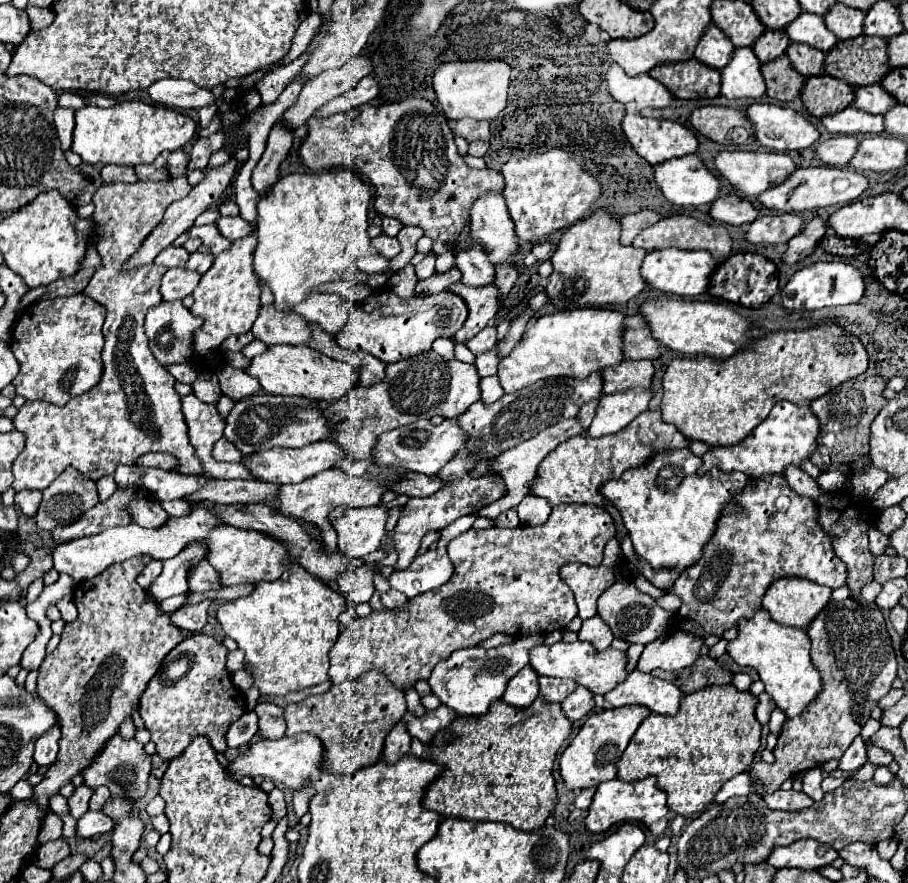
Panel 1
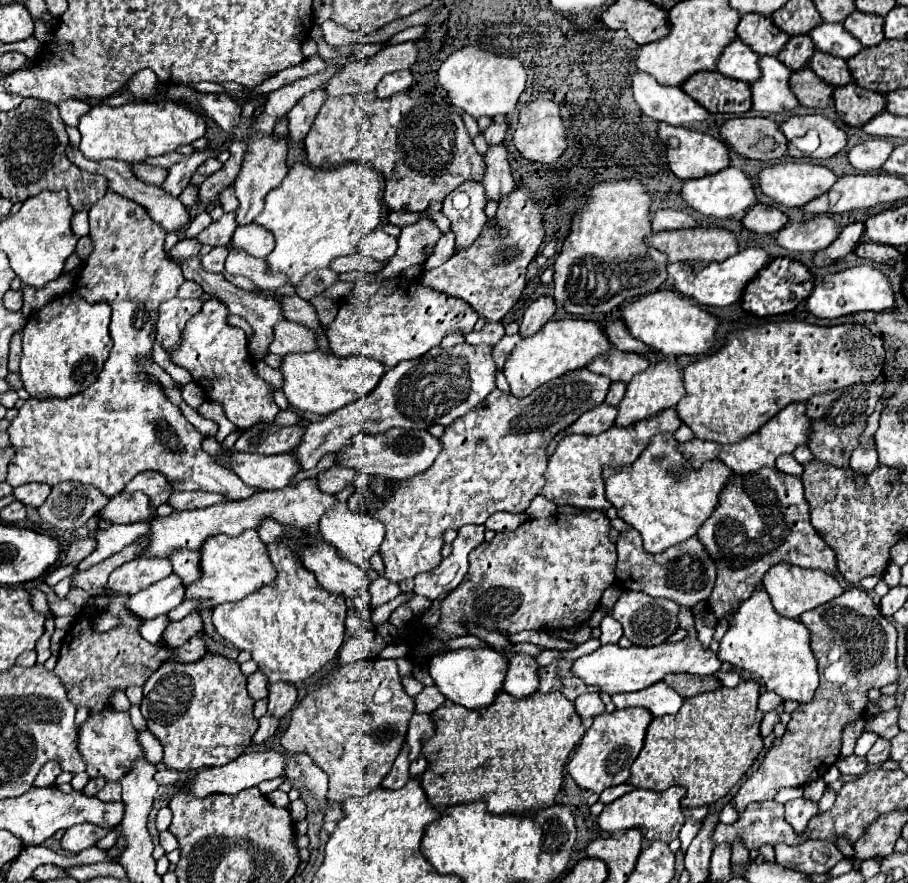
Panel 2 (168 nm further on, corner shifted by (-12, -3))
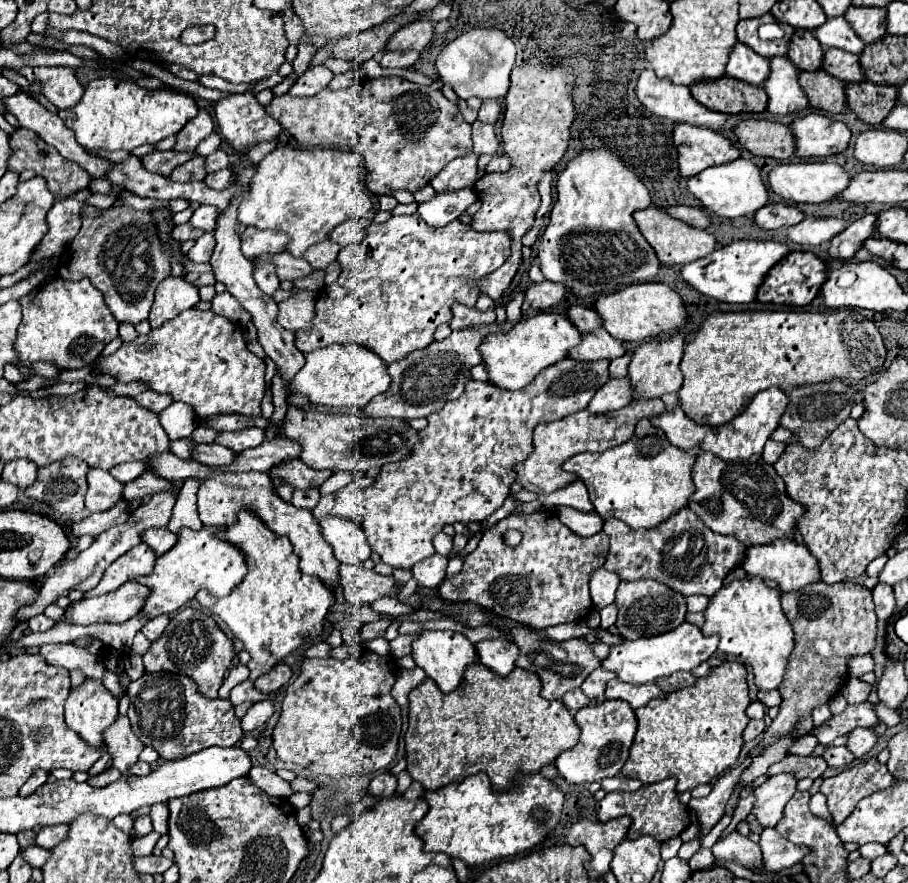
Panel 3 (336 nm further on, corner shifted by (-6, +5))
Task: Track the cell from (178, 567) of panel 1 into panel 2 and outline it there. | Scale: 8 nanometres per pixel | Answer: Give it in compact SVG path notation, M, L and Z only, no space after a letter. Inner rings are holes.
M170 574L168 578L134 594L128 600L128 610L144 620L150 620L160 614L168 614L170 610L180 606L184 596L186 596L186 586L182 584L180 576Z

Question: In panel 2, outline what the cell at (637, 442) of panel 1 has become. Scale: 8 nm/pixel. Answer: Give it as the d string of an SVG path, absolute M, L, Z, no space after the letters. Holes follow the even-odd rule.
M674 408L662 410L660 414L654 414L646 420L640 420L628 428L610 428L598 436L582 436L582 434L570 434L558 444L556 452L548 460L548 468L544 472L546 484L542 488L542 494L554 502L556 506L576 506L576 508L596 508L596 510L608 510L612 504L604 496L604 482L602 482L602 470L604 466L620 468L626 464L632 464L642 450L648 446L650 438L654 434L670 432L674 434L680 428L680 418Z

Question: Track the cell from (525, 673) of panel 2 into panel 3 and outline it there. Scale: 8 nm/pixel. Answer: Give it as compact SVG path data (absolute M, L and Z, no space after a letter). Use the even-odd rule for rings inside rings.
M492 638L492 640L480 640L474 644L478 660L488 666L490 670L498 672L500 676L506 676L512 672L514 662L518 658L518 648L514 642L504 638Z

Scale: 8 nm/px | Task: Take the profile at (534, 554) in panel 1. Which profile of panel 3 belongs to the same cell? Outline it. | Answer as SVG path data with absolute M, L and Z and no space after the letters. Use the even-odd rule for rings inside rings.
M554 510L508 516L482 534L478 548L464 558L462 570L456 576L446 578L440 584L438 594L448 602L482 604L486 610L502 618L510 618L532 628L582 622L594 608L588 592L590 572L604 564L606 554L606 534L580 538L558 520ZM508 528L518 528L524 534L520 546L508 548L502 542L502 534Z

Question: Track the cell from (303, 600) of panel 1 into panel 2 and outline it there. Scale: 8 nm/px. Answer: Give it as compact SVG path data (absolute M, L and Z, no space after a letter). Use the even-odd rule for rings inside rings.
M274 542L274 544L268 544L268 550L270 550L272 564L278 572L276 580L260 588L258 592L248 594L246 598L238 602L224 602L216 606L212 612L212 622L216 626L216 632L222 638L232 642L236 648L248 650L252 654L252 660L258 664L258 670L268 676L270 684L276 684L276 682L298 684L322 672L328 664L336 660L336 654L344 644L344 620L346 620L348 608L346 608L344 596L324 590L316 582L312 572L302 568L300 560L292 554L288 546Z

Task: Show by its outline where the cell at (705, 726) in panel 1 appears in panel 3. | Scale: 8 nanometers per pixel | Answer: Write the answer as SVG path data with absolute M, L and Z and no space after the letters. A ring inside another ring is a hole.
M724 662L710 670L708 676L696 678L694 686L674 690L664 698L650 700L646 706L636 710L638 732L634 736L634 744L630 748L628 762L622 766L620 774L628 778L638 778L644 784L654 784L666 780L670 776L678 778L676 790L686 792L696 788L698 784L708 784L728 768L732 768L742 750L742 732L748 724L746 708L750 706L748 684L746 684L746 668L740 662Z

